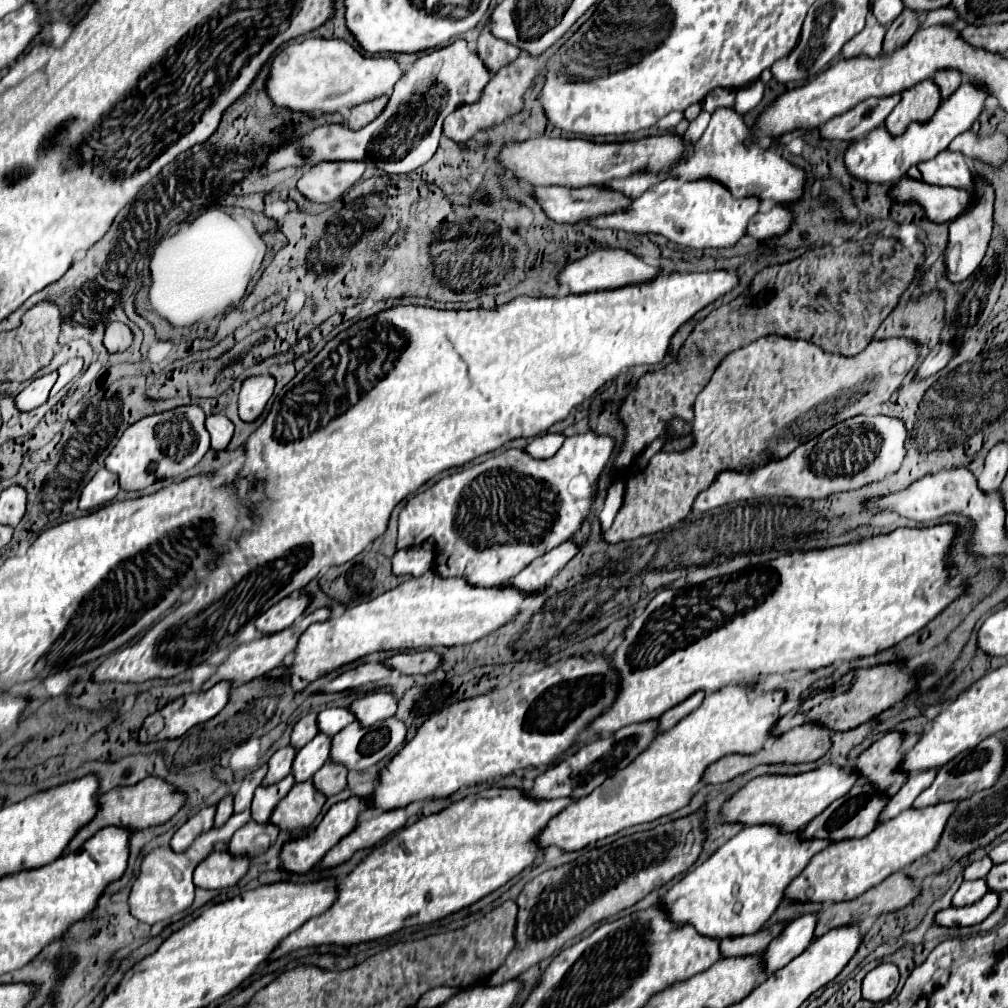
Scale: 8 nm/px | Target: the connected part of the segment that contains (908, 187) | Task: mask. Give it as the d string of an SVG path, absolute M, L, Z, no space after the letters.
M902 178L896 182L896 198L912 198L924 206L926 216L936 222L952 222L962 216L976 202L974 190L956 190L956 188L938 188L928 186L926 182Z

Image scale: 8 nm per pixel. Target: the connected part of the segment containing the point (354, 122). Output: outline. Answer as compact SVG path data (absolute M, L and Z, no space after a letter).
M384 94L384 96L378 96L374 100L368 100L368 102L360 104L360 106L352 106L350 116L348 116L348 126L352 130L364 128L366 124L370 124L384 110L386 102L388 102L388 96Z

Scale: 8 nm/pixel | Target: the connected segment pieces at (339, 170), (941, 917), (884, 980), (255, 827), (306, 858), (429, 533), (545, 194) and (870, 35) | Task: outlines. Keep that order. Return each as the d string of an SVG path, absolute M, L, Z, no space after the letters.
M320 162L298 180L298 190L312 202L334 202L366 170L366 162Z
M988 892L980 902L972 904L972 906L962 906L962 908L950 906L946 910L940 910L934 918L934 924L944 926L944 928L974 926L974 924L980 924L996 906L998 906L996 892Z
M878 964L862 982L862 998L870 1002L888 1000L898 986L898 970L892 964Z
M250 820L248 824L244 824L244 826L232 836L232 840L230 840L230 844L228 844L228 850L230 850L232 854L236 854L236 856L240 856L240 854L248 854L248 856L261 855L265 851L261 850L254 842L255 838L260 835L276 840L278 828L276 828L274 824L270 824L270 822L258 824L258 822L254 822L254 820Z
M356 796L334 804L314 830L310 830L308 834L304 834L300 838L286 840L286 844L282 846L282 852L280 852L280 870L290 872L290 874L306 874L320 858L324 858L324 854L332 846L336 846L336 842L340 842L340 838L344 838L356 826L356 816L360 812L364 812L366 808L368 808L368 802L364 798L356 798Z
M584 432L564 440L562 448L548 460L534 460L524 450L506 450L482 464L466 468L458 474L438 480L422 494L412 496L398 516L396 550L434 540L440 556L434 560L434 570L444 578L464 578L470 586L494 586L512 574L518 574L534 558L570 540L590 512L598 474L612 456L614 440Z
M596 186L590 188L534 188L532 198L542 206L544 214L554 222L576 224L584 218L610 214L614 210L626 208L630 202L624 198L616 198L616 194L608 194L608 190L600 190Z
M880 24L874 26L864 26L864 30L860 34L856 34L844 48L842 48L842 56L850 58L850 56L858 56L858 54L868 54L868 56L878 56L882 52L882 40L884 40L886 28Z

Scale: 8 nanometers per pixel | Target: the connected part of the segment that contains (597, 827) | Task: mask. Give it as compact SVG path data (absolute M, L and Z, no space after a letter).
M728 686L708 694L700 708L682 718L674 728L656 736L644 754L638 754L624 770L618 770L592 794L556 814L536 838L538 848L546 852L550 846L556 846L562 852L576 852L624 828L668 816L690 802L692 790L700 784L700 774L712 762L728 754L756 754L756 750L764 748L770 740L768 730L772 730L772 722L776 722L778 708L784 702L784 692L766 692L754 702L748 702L748 690Z

